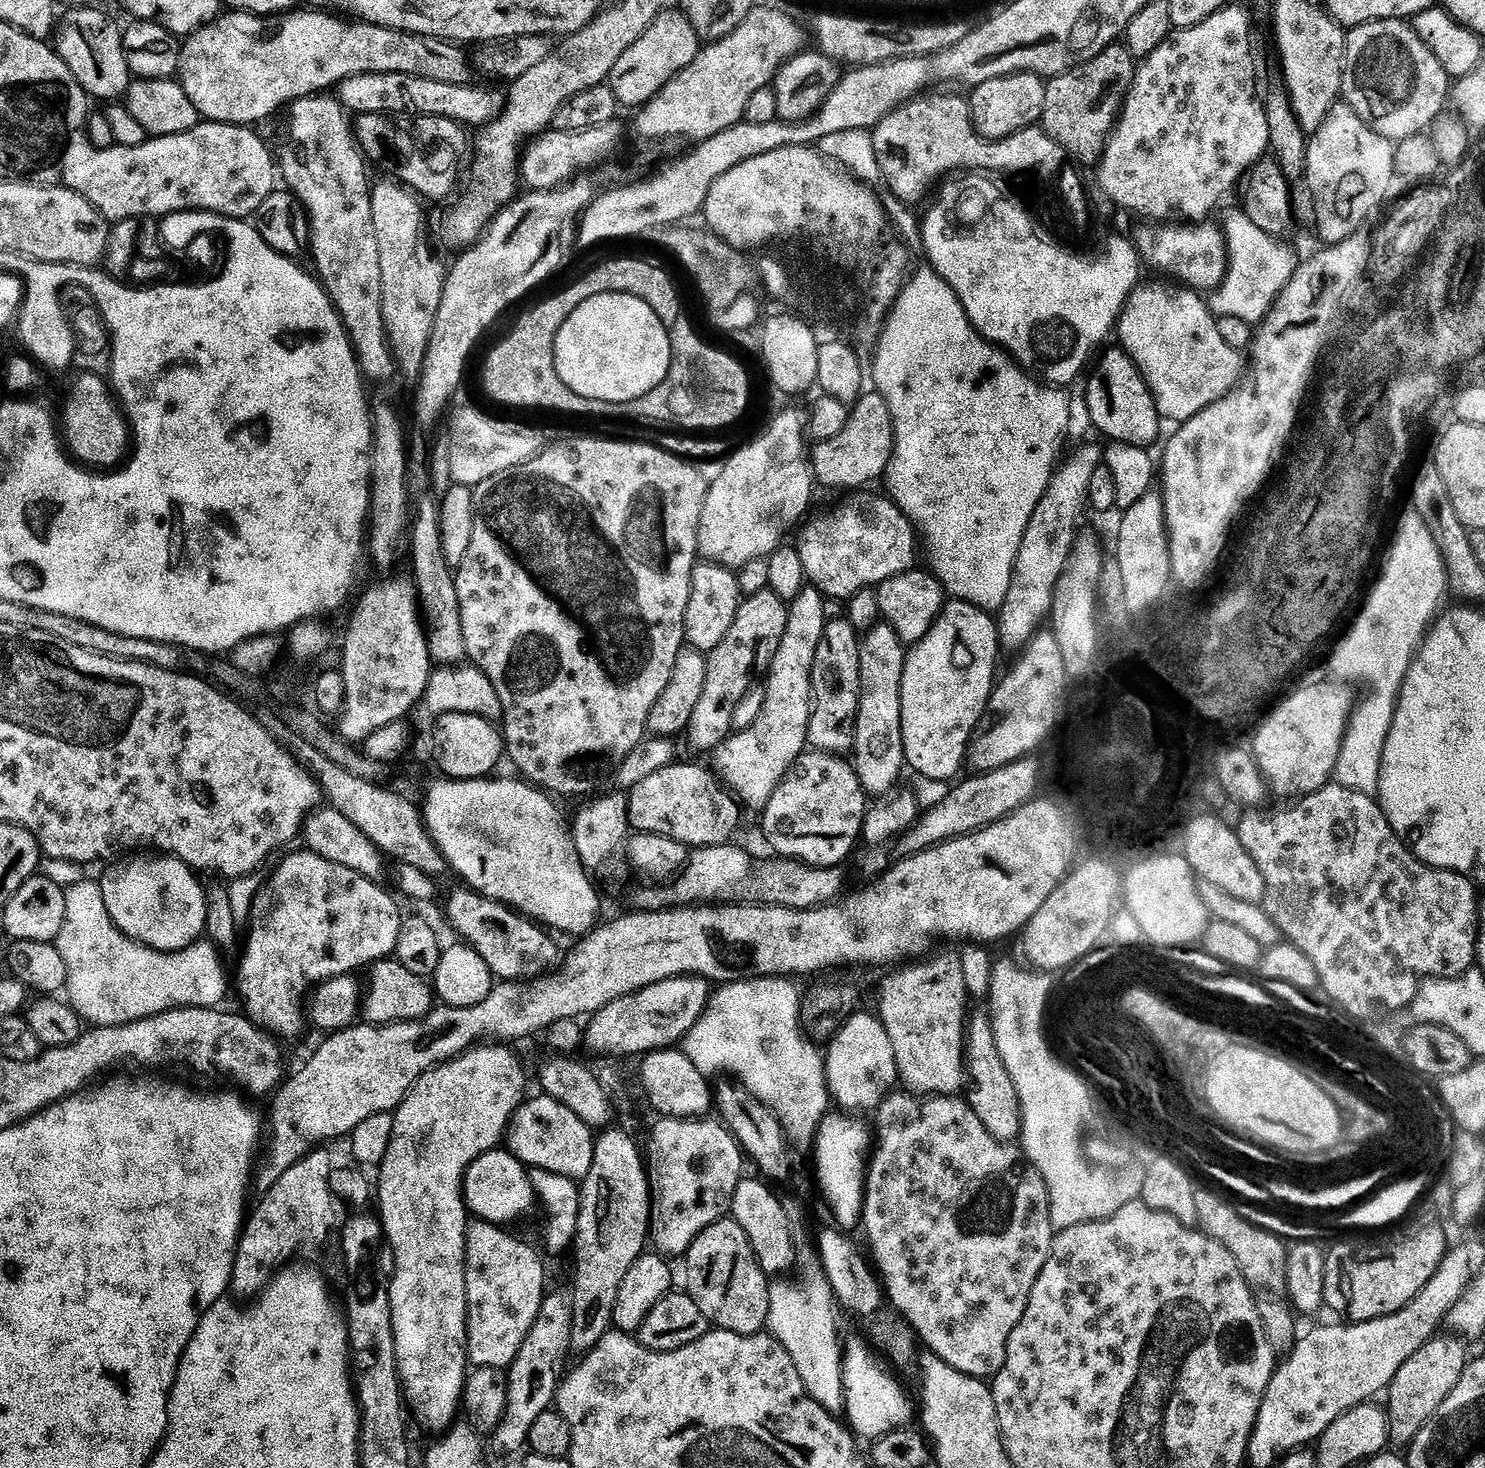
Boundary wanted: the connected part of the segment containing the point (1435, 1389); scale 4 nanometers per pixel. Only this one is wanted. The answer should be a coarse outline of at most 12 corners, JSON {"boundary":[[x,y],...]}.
{"boundary":[[1459,1339],[1429,1340],[1386,1389],[1388,1438],[1410,1445],[1460,1381]]}

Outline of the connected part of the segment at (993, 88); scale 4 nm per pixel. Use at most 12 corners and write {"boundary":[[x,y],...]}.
{"boundary":[[1033,72],[971,89],[972,121],[1004,140],[1044,119],[1046,83]]}

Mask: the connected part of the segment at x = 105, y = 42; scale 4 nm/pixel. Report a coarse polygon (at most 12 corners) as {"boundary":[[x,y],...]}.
{"boundary":[[65,13],[54,47],[89,97],[116,102],[134,77],[121,25]]}

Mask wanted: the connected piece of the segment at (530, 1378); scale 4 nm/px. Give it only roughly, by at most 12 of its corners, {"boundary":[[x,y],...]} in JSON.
{"boundary":[[549,1287],[507,1369],[500,1444],[527,1445],[572,1348],[572,1294]]}

